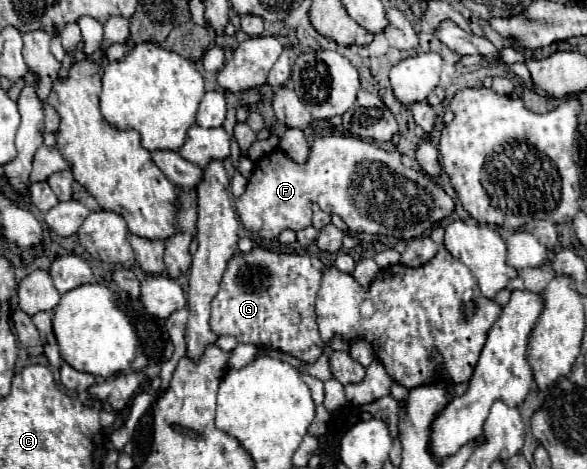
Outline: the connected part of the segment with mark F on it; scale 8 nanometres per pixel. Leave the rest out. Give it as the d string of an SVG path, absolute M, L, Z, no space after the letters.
M321 135L317 137L311 147L309 147L309 157L305 163L295 163L287 153L281 149L271 151L263 155L253 169L253 175L249 177L247 189L241 197L237 197L235 207L237 215L243 223L243 227L259 235L261 239L275 241L281 231L291 229L291 231L301 231L305 227L311 227L311 207L309 203L315 201L319 203L319 209L329 213L329 215L339 215L351 231L365 231L365 233L381 233L387 237L395 239L415 239L419 235L429 233L435 227L435 217L437 223L445 217L449 217L455 209L453 199L427 175L407 169L401 163L401 153L395 151L385 151L377 147L371 141L363 141L353 135Z

